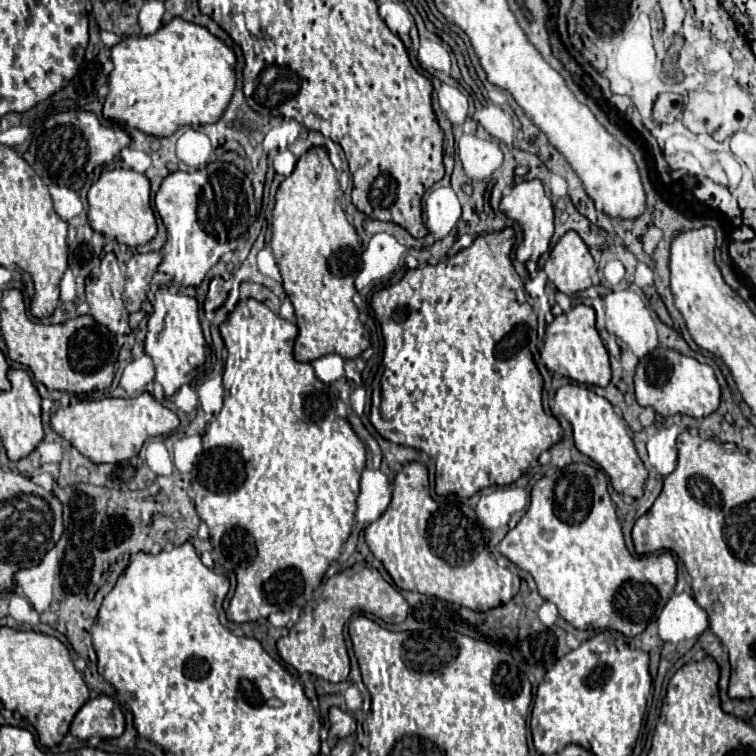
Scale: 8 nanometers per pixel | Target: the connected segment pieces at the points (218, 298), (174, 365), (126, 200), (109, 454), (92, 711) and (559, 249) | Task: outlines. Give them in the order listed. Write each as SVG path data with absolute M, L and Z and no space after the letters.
M220 277L213 278L208 287L203 308L206 312L217 310L226 301L228 293L223 289L224 280Z
M159 288L155 292L153 314L147 324L145 352L153 358L155 364L155 382L163 386L165 396L173 396L183 384L189 382L189 374L195 370L189 364L193 354L205 352L205 338L199 324L199 306L197 300L185 294L171 294L167 288Z
M125 168L105 170L99 176L99 180L91 186L87 202L89 202L89 212L87 212L89 224L99 234L113 236L117 238L117 242L127 246L147 244L157 234L157 222L151 210L151 186L145 174Z
M149 392L137 398L103 398L103 400L83 400L59 408L51 418L51 428L69 440L83 456L95 464L117 464L139 454L143 442L153 436L163 436L179 428L179 418L175 412L159 404Z
M99 694L91 698L75 716L71 724L71 734L79 740L89 740L93 736L117 738L125 730L125 718L115 700Z
M567 232L551 250L545 264L549 282L563 294L575 294L591 286L597 264L577 232Z

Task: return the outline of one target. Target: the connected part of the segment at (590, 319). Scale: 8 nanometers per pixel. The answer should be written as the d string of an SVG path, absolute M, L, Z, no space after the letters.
M579 304L573 306L569 312L563 312L557 316L545 332L543 350L540 350L543 364L549 372L573 378L579 384L589 386L607 386L611 380L611 366L609 366L609 354L603 346L597 328L595 328L595 310L591 306Z

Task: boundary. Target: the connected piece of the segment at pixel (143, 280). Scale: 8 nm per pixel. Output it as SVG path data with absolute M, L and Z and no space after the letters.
M147 252L147 254L135 254L127 262L127 284L123 292L123 302L129 312L141 310L141 304L149 292L149 282L157 272L161 260L163 258L159 252Z

